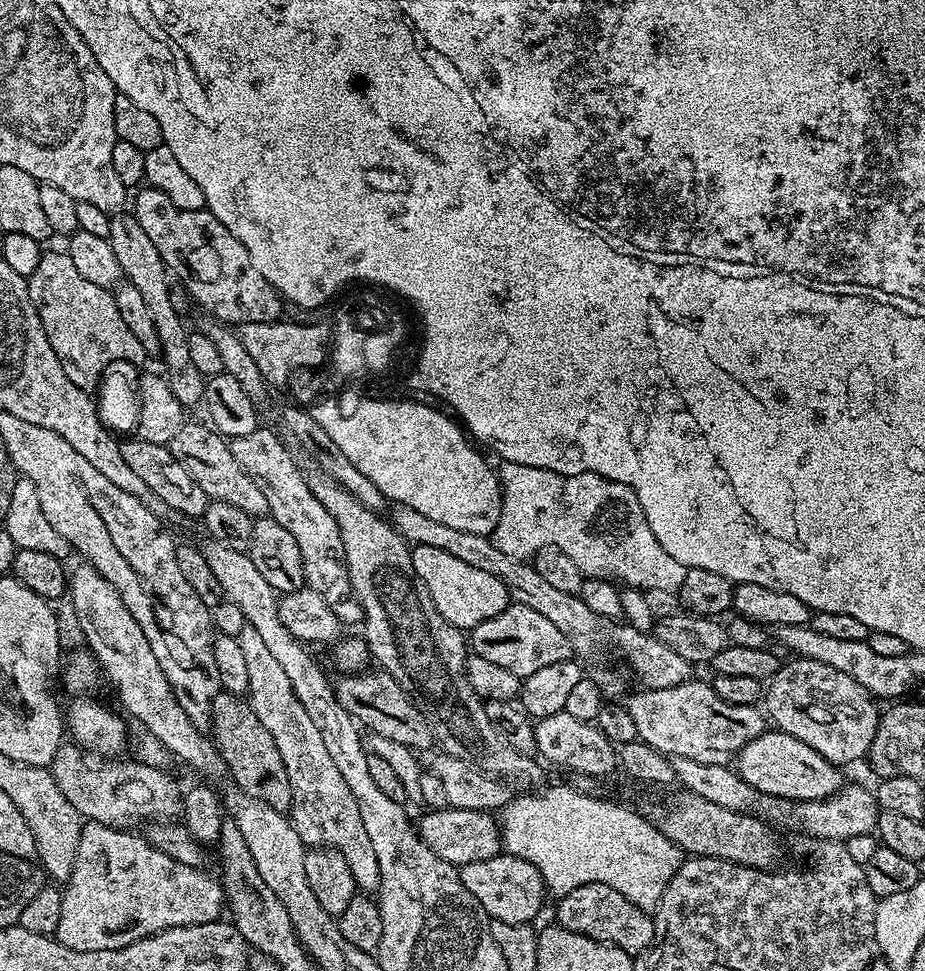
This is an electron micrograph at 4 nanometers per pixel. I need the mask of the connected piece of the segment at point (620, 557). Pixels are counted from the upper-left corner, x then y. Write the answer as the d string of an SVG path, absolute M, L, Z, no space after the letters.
M509 460L503 461L499 466L501 467L498 468L500 517L498 518L498 526L492 531L490 539L494 546L498 546L498 550L502 550L502 554L510 554L516 560L524 560L525 558L532 558L544 546L558 546L558 549L562 550L578 566L578 570L581 571L584 578L607 578L630 588L641 590L657 588L660 592L679 593L682 586L682 578L686 578L688 569L682 566L682 562L674 562L674 558L670 558L670 554L666 554L666 550L662 550L662 546L658 546L658 538L654 538L654 530L650 530L650 522L646 522L646 514L630 486L626 486L622 482L614 482L610 478L599 476L593 472L583 472L573 476L560 476L554 470L542 470L538 466L522 466Z

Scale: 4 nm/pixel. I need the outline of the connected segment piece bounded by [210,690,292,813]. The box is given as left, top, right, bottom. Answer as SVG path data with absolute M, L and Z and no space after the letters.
M221 690L214 698L210 728L213 733L216 731L214 742L227 771L232 771L236 779L235 787L252 798L258 798L258 802L266 802L266 806L274 810L287 813L292 806L290 778L286 778L286 766L270 730L258 722L258 714L254 714L251 703L232 692Z

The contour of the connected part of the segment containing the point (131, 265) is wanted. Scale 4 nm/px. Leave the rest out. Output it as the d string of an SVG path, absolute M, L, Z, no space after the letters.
M120 210L112 216L110 222L110 234L108 235L110 250L114 250L114 258L118 258L118 264L127 283L134 286L134 290L142 293L146 302L146 310L150 310L150 318L154 318L154 330L158 330L158 342L160 343L159 355L164 356L164 364L168 367L166 379L174 398L184 405L185 409L199 405L204 399L205 377L194 366L190 358L190 346L188 345L189 329L184 328L180 316L176 313L176 304L172 301L172 292L168 289L169 273L164 267L162 254L158 254L158 246L146 238L146 230L138 226L138 218L128 210Z

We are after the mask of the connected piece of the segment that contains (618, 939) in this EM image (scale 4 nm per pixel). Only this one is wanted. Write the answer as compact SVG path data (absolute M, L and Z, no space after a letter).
M590 882L570 890L570 894L559 897L555 923L574 934L594 938L603 944L618 946L623 952L639 954L652 945L656 933L656 921L649 913L642 911L626 894L618 894L614 886L602 882Z

